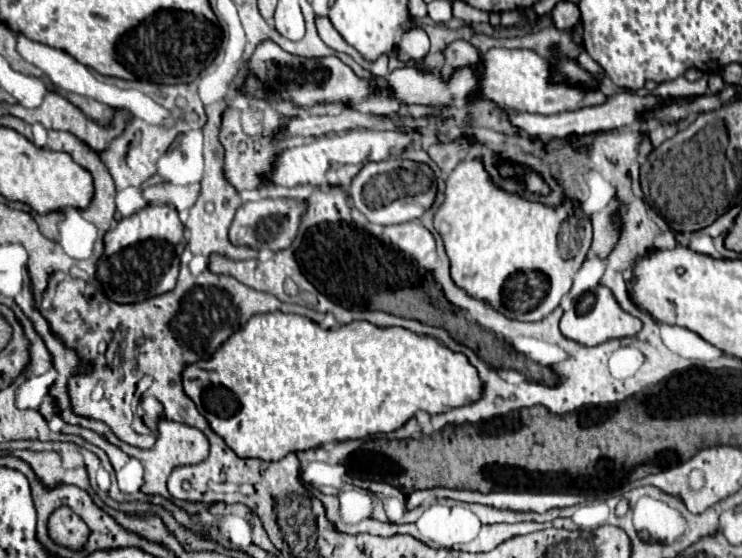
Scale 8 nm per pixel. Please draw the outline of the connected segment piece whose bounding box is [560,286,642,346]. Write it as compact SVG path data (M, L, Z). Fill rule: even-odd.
M598 286L590 292L594 294L594 304L590 308L586 308L582 300L578 300L578 302L574 300L572 308L564 312L564 316L560 319L560 330L562 330L563 336L570 340L576 340L584 346L596 346L596 344L602 344L612 338L626 338L626 336L634 336L640 332L642 322L636 316L624 312L620 308L620 304L616 302L614 294L606 286Z

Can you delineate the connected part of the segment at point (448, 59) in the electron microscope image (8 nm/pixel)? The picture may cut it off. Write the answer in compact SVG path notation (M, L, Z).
M454 40L452 44L446 46L444 64L440 68L440 74L442 78L450 80L458 68L474 68L474 74L478 76L484 72L480 52L466 40Z

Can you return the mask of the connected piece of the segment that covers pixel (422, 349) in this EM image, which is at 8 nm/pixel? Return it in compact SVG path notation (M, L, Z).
M284 312L256 314L256 318L250 318L248 326L244 326L244 330L238 330L236 334L232 334L210 360L186 366L186 370L182 374L182 382L184 382L184 392L194 400L194 404L204 414L204 418L208 420L212 430L216 434L220 434L224 438L224 442L240 458L260 458L260 460L268 460L268 462L282 460L290 452L312 450L320 444L328 444L334 440L352 440L352 438L366 438L370 434L380 434L380 432L382 434L396 432L408 420L418 416L418 412L426 412L430 416L444 414L444 412L450 412L454 408L478 402L482 398L482 392L484 392L478 370L468 362L468 358L462 352L454 352L448 346L444 346L438 338L416 334L416 332L410 332L410 330L400 328L400 326L380 328L376 324L370 324L370 322L350 322L350 324L332 328L332 330L324 330L306 316L284 314Z

